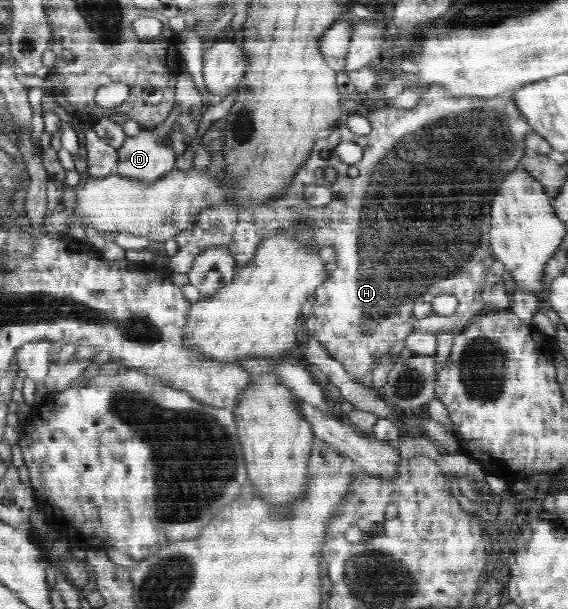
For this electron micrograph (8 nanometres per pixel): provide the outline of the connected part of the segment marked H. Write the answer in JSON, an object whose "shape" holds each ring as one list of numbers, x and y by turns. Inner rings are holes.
{"shape":[[432,82,413,108,386,107,379,103,364,112,371,126,369,134,358,135,347,125,338,125,321,135,312,158,299,172,295,188,275,206,250,208,242,212,219,202,204,208,197,214,195,230,180,231,174,236,179,249,167,262,167,268,186,273,200,253,212,247,226,249,237,266,244,267,254,260,259,246,267,238,284,237,312,254,318,253,323,246,332,247,336,252,336,269,332,273,327,272,323,284,316,288,316,300,308,318,305,318,306,326,309,334,343,364,348,378,356,381,374,370,374,362,392,350,396,340,407,339,412,330,459,332,472,316,488,309,481,298,482,290,504,283,505,267,498,264,490,250,491,206,502,182,507,180,506,176,514,172,528,154,527,136,536,134,535,128,516,104,516,95,518,88,508,88,496,96,478,96,455,92,447,85],[341,140,354,141,362,147,364,156,360,162,348,165,340,160,335,148],[326,165,336,167,340,173,334,184,325,182,321,176],[313,183,325,185,332,192,332,200,326,206,313,207,304,202,304,188],[440,294,456,296,456,310,450,316,432,311,424,318,416,318,413,312,415,302,420,298,430,302]]}

